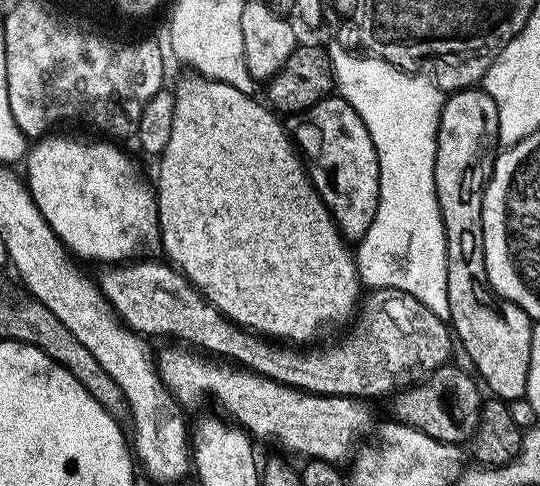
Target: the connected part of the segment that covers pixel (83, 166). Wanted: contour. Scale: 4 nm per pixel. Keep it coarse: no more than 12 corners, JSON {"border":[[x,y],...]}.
{"border":[[45,135],[26,184],[81,258],[160,245],[156,190],[104,141]]}

